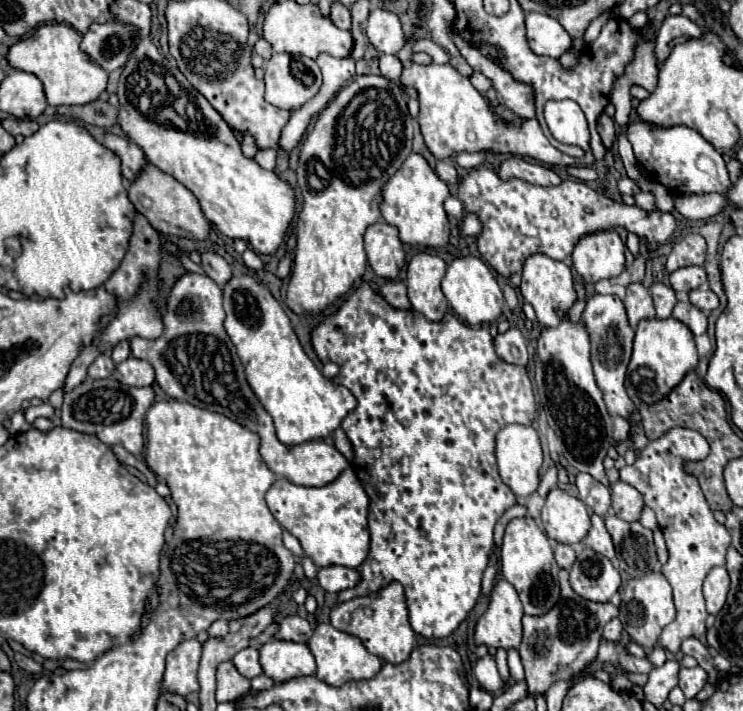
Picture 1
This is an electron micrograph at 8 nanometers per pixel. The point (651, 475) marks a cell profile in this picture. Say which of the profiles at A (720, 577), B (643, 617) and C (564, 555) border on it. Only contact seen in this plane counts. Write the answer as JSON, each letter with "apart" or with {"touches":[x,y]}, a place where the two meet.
{"A":{"touches":[702,586]},"B":{"touches":[673,602]},"C":"apart"}

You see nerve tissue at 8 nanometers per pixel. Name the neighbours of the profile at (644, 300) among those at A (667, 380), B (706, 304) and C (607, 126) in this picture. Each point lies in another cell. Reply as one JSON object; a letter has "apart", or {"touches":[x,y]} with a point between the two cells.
{"A":{"touches":[645,319]},"B":"apart","C":"apart"}

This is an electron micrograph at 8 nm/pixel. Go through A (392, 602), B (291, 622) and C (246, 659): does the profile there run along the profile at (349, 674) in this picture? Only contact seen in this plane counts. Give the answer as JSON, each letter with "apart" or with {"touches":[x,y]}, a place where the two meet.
{"A":{"touches":[358,639]},"B":{"touches":[311,635]},"C":"apart"}

